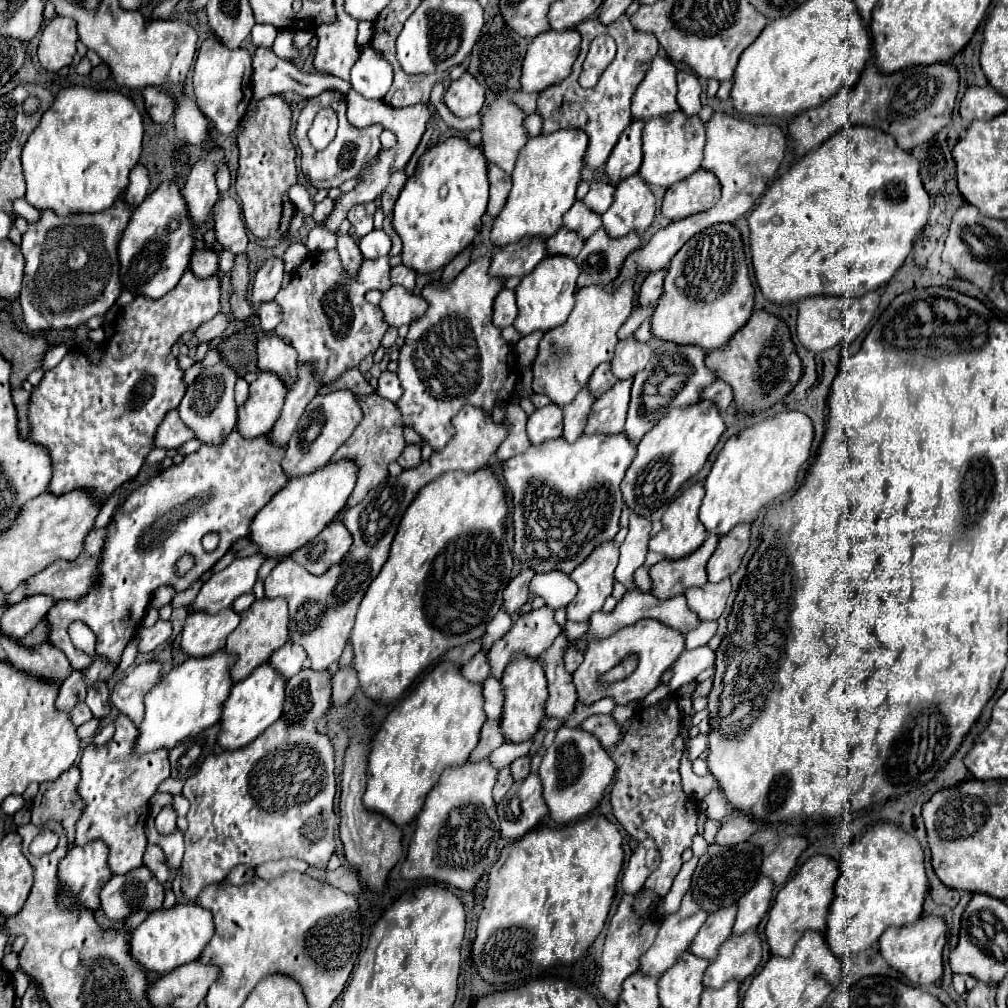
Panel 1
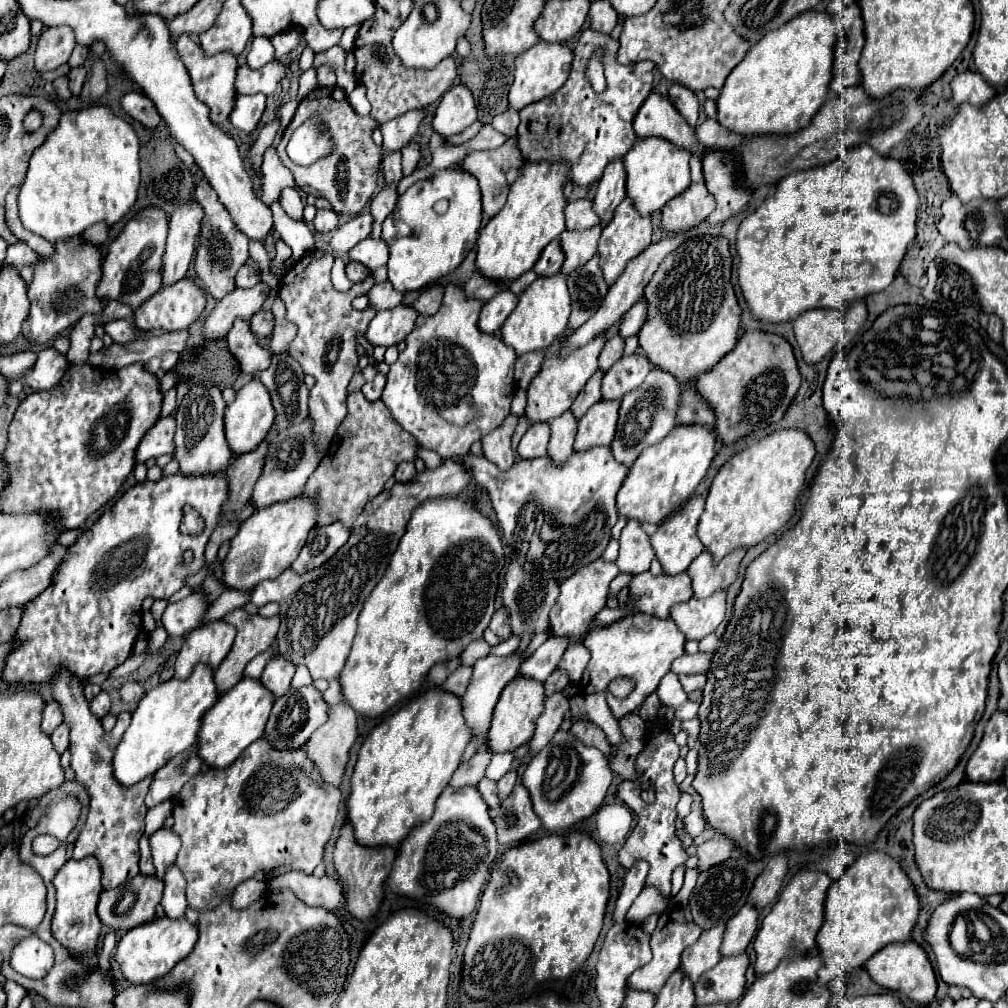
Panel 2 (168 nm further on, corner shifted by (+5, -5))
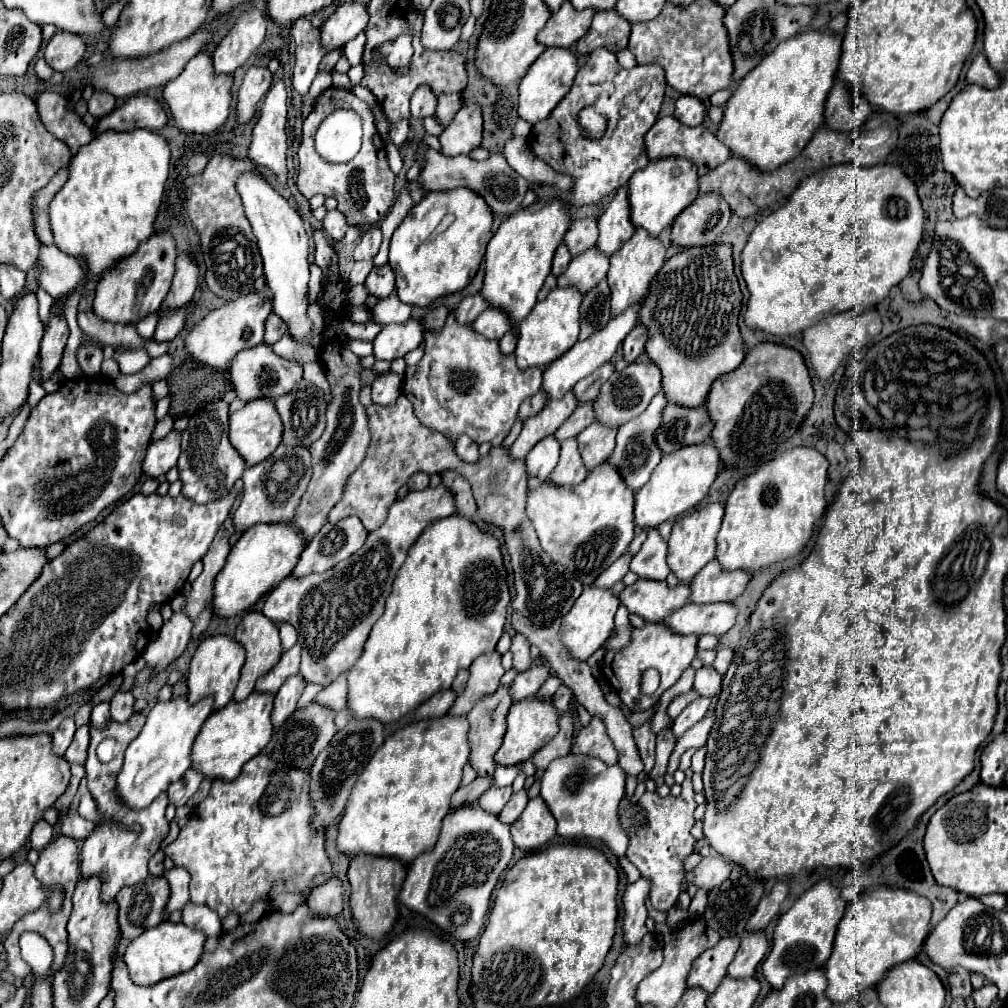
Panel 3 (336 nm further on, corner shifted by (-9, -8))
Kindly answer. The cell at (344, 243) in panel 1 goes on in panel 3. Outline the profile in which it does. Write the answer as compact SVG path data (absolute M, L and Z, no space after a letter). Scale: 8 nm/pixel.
M382 266L382 268L372 268L364 288L368 290L368 294L376 296L376 298L388 298L394 292L394 276L392 276L392 268L390 266Z

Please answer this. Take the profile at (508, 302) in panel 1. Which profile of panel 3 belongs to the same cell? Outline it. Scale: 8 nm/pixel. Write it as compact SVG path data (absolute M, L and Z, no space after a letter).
M486 308L474 322L472 322L472 330L482 334L488 340L500 340L508 330L512 328L510 318L500 312L498 308Z

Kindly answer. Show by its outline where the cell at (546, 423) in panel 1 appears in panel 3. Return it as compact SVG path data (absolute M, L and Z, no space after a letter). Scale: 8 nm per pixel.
M548 436L548 440L536 444L536 448L532 448L532 452L526 456L526 476L546 480L548 474L558 464L558 458L560 458L560 442L554 436Z

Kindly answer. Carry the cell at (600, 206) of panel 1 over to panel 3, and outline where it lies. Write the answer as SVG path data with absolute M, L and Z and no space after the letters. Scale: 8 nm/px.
M596 218L572 222L572 226L568 228L568 232L564 236L564 244L572 256L578 256L578 254L586 252L588 248L592 248L596 244L596 240L598 240Z

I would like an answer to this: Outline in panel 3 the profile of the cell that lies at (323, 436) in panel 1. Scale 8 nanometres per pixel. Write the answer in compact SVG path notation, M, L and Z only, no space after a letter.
M280 444L266 460L246 468L242 474L244 494L232 518L234 528L238 532L244 532L260 522L276 524L276 522L292 520L292 512L296 510L296 504L300 502L300 496L304 494L304 488L308 486L310 480L308 464L310 464L308 448L288 448Z

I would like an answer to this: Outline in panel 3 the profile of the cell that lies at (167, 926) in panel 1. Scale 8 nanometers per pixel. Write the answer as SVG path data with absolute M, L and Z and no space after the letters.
M162 922L154 928L148 928L148 932L140 934L136 940L132 940L122 958L126 962L130 980L136 986L152 986L158 980L164 980L164 978L190 970L200 960L204 942L206 942L206 936L202 932L192 932L192 928L188 928L186 924Z

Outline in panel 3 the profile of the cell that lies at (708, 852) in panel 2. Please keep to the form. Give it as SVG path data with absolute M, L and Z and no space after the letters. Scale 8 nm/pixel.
M718 854L706 856L692 870L694 884L696 884L696 888L704 888L706 892L710 892L712 888L720 886L730 876L730 870L732 870L732 864L728 860L724 860L724 856L718 856Z

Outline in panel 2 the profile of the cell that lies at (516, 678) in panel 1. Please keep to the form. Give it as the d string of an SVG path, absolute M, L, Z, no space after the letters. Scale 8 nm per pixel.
M518 675L514 681L510 681L510 685L504 687L504 691L494 707L492 725L488 731L488 745L490 745L492 753L514 751L532 739L536 719L540 717L540 713L544 709L544 697L546 697L544 685L540 681L532 681L528 677Z

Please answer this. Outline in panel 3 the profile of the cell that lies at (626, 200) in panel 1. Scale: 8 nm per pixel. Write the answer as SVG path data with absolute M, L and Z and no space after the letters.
M636 230L634 236L620 248L620 252L616 252L610 258L608 286L610 286L610 292L612 292L612 298L610 298L612 316L622 314L626 308L630 308L632 304L640 302L646 296L648 284L652 282L652 278L656 276L656 272L662 268L664 260L666 260L666 248L664 248L664 244L658 238L652 240L652 236L648 236L648 232Z

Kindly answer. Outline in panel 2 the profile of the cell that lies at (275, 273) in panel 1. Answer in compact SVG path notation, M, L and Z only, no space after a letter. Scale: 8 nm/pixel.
M258 283L252 289L234 289L234 293L220 299L216 309L208 315L204 325L206 339L222 339L230 331L236 317L250 319L262 309L268 295L270 287L266 283Z

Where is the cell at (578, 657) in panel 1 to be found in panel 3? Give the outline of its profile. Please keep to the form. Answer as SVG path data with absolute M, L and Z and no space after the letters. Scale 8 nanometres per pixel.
M560 686L554 696L552 696L552 706L558 710L558 714L566 714L568 708L570 708L570 698L572 698L572 692L568 686Z

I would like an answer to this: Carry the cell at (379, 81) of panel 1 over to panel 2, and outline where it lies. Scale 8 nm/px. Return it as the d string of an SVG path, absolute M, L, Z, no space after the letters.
M356 85L356 89L352 93L348 93L348 103L352 105L352 109L358 115L368 115L370 113L370 103L366 99L366 87L364 85Z

